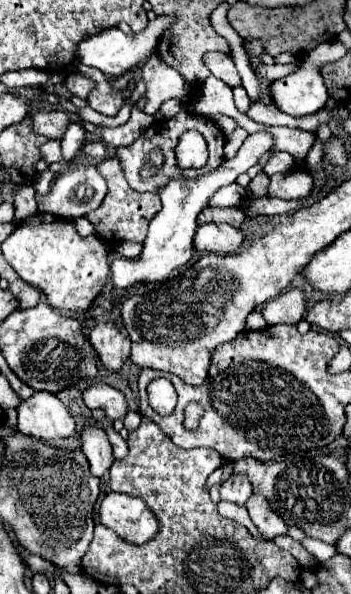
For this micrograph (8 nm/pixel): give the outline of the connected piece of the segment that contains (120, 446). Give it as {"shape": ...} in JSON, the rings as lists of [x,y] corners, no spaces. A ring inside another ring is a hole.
{"shape":[[[112,426],[104,428],[104,432],[106,432],[106,436],[108,436],[108,440],[110,440],[112,448],[114,448],[114,458],[124,458],[124,454],[128,454],[128,448],[126,448],[124,438]]]}

